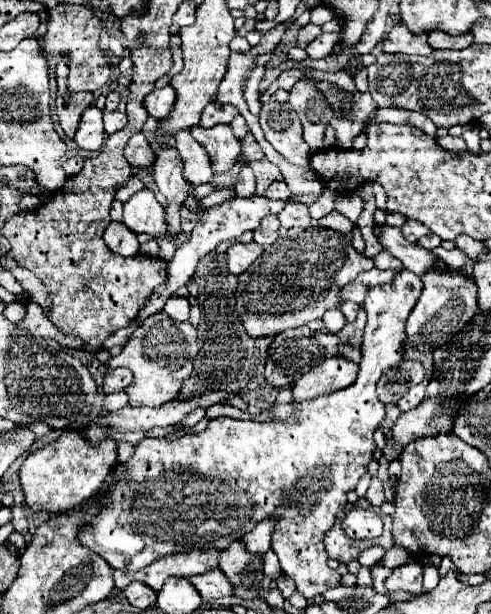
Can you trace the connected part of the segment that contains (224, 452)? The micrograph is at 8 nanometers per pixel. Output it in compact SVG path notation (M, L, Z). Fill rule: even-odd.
M404 270L404 272L398 272L396 278L390 282L390 284L384 284L384 286L378 286L378 288L372 288L364 300L364 308L366 308L366 314L368 314L368 322L366 322L366 328L364 328L364 342L362 342L362 362L360 362L360 376L356 378L354 384L350 384L348 388L344 388L342 392L334 392L330 396L320 396L318 400L310 400L310 404L296 404L296 414L288 420L272 420L272 422L256 422L256 420L234 420L234 418L216 418L216 420L210 420L210 424L206 426L206 430L198 432L198 434L188 434L188 436L182 436L182 438L176 438L176 440L168 440L168 438L148 438L148 440L142 440L138 446L136 446L136 452L132 454L132 458L124 464L118 464L118 468L114 470L114 480L112 480L112 486L102 502L102 510L86 524L80 528L78 532L78 542L86 548L90 548L92 552L96 552L98 556L102 556L110 566L114 568L120 568L124 572L132 570L132 572L138 572L142 568L146 568L148 564L152 564L154 560L158 560L160 556L170 556L170 554L176 554L176 552L190 552L192 548L194 550L208 550L208 548L218 548L218 550L224 550L228 548L234 540L240 540L248 530L252 530L260 520L268 518L268 516L278 516L278 526L272 534L272 548L274 552L278 554L280 558L280 564L282 564L282 570L286 576L290 576L298 588L300 594L304 594L306 598L314 598L318 594L324 594L326 590L330 588L336 588L340 586L340 572L338 570L330 570L328 566L328 554L326 554L326 548L324 548L324 534L334 526L334 520L336 520L336 514L344 510L348 498L346 494L350 490L356 488L358 480L366 474L366 468L368 468L368 462L372 460L372 452L376 448L374 444L374 430L378 428L378 424L384 420L384 404L378 400L376 396L376 382L380 380L382 376L382 370L384 368L390 368L394 364L400 364L402 362L402 350L404 350L404 342L406 342L406 332L404 332L404 324L418 300L422 292L422 280L420 276ZM282 494L288 496L288 502L290 502L290 508L284 510L280 508L280 498Z

